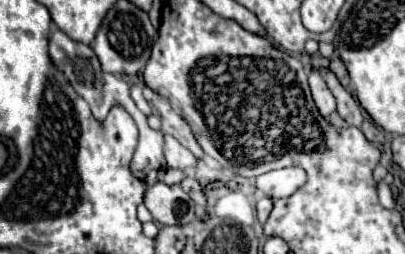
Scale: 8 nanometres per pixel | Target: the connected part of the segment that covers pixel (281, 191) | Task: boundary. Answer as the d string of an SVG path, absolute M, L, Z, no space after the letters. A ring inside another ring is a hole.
M294 166L294 168L272 170L272 172L258 176L256 188L262 190L272 200L278 200L278 198L292 196L300 186L304 186L304 182L306 182L306 172L298 166Z

